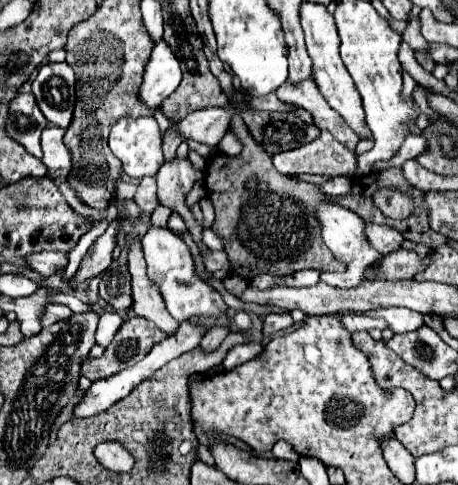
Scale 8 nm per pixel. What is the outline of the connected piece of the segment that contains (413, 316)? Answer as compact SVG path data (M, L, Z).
M383 308L383 310L369 310L363 314L383 318L395 334L411 332L411 330L417 330L423 326L423 316L417 312L411 312L407 308Z

